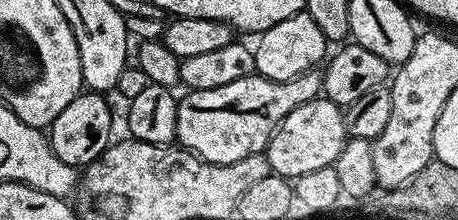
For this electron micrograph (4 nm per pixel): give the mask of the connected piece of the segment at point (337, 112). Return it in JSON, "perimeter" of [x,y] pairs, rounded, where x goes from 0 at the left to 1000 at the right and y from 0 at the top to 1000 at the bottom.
{"perimeter":[[[705,441],[668,459],[668,477],[651,477],[651,495],[631,514],[590,623],[581,700],[594,755],[594,791],[642,823],[659,786],[723,759],[738,695],[747,695],[758,627],[762,609],[751,577],[751,505],[745,486]]]}

